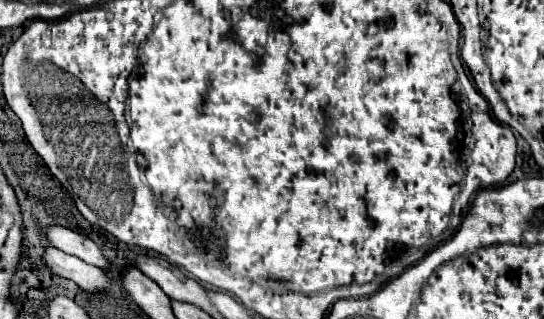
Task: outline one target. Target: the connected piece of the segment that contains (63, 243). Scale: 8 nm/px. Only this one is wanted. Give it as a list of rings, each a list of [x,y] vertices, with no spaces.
[[[52,224],[46,228],[46,238],[52,246],[56,246],[58,250],[66,252],[66,254],[72,254],[88,264],[94,264],[98,268],[106,268],[108,266],[108,260],[102,256],[100,248],[84,234],[78,234],[70,228],[64,228],[64,226],[58,226],[58,224]]]

